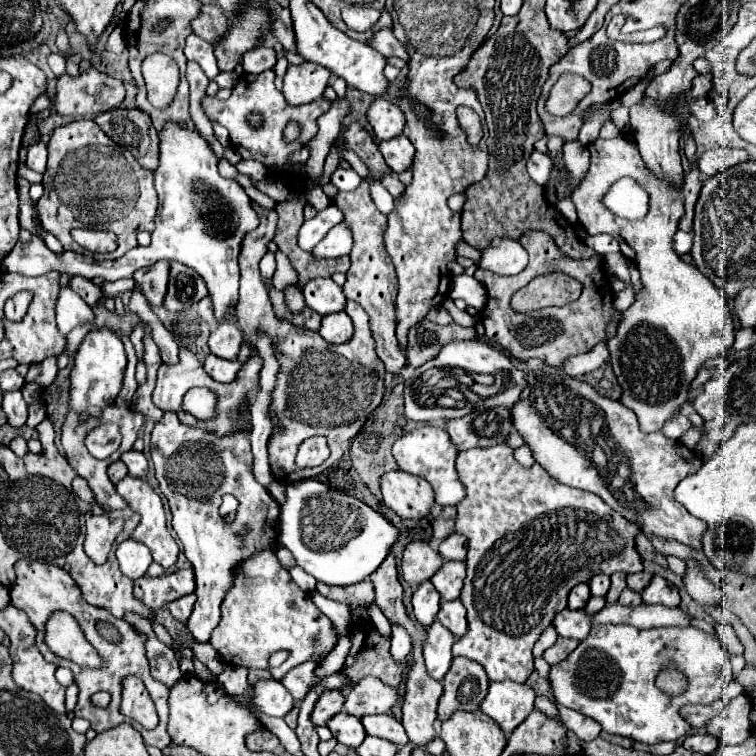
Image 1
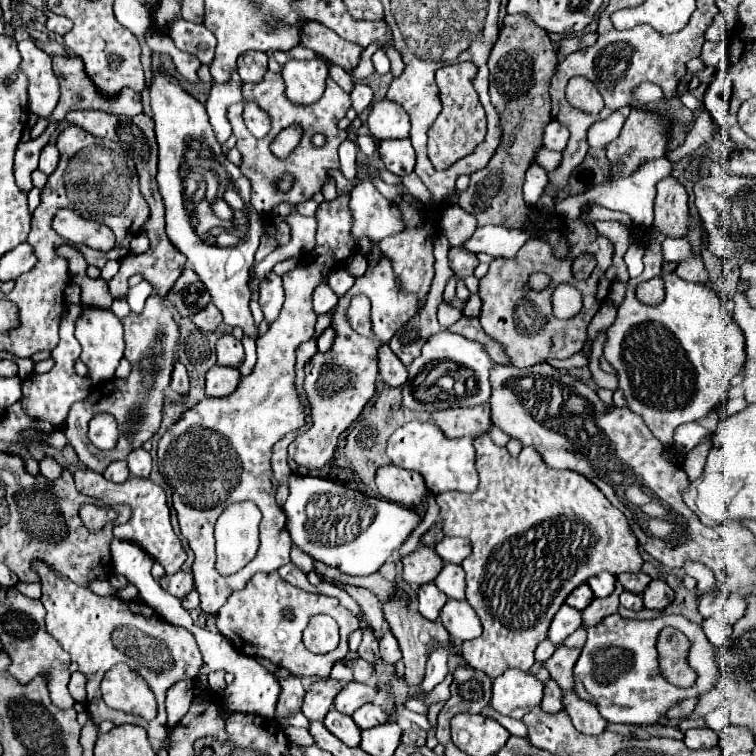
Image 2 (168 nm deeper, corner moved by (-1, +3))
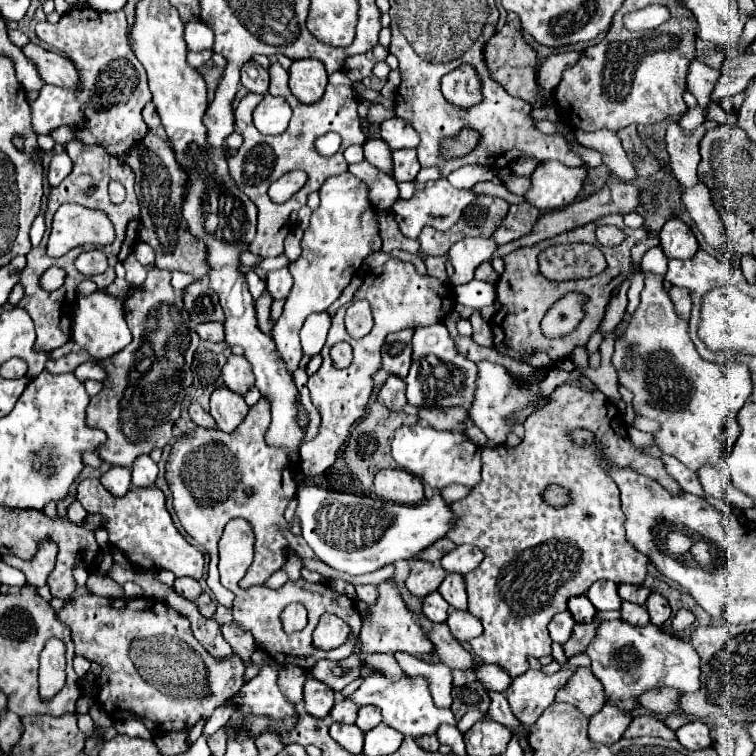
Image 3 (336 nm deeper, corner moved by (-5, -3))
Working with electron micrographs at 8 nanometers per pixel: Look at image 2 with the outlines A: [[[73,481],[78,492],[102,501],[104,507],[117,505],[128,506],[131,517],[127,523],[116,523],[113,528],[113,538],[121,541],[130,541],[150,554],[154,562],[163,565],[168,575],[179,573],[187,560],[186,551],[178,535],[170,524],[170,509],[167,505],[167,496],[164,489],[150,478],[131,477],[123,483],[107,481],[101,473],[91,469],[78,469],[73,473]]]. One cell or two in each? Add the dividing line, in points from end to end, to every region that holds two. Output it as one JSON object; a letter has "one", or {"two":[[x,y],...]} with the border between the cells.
{"A":"one"}

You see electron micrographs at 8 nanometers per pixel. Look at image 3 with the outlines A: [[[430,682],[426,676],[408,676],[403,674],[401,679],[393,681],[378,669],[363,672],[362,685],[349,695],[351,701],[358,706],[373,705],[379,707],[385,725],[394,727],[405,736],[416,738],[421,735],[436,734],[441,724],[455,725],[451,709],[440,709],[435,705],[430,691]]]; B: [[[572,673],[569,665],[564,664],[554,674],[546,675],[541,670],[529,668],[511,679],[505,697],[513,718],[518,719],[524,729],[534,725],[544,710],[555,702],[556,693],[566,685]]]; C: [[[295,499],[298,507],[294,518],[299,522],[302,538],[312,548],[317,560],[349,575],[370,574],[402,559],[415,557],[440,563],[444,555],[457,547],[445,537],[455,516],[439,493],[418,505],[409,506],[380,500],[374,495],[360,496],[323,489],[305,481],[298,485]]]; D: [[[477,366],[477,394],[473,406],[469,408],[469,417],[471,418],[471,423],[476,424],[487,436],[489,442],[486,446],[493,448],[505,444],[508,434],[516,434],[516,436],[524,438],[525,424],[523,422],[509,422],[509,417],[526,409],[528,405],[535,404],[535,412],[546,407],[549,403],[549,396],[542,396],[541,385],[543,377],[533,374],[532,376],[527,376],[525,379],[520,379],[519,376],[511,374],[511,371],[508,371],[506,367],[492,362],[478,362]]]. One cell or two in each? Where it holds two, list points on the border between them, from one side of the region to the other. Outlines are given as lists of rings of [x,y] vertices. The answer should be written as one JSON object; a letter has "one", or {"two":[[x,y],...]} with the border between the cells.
{"A":"one","B":"one","C":{"two":[[444,536],[426,546],[418,556]]},"D":"one"}

